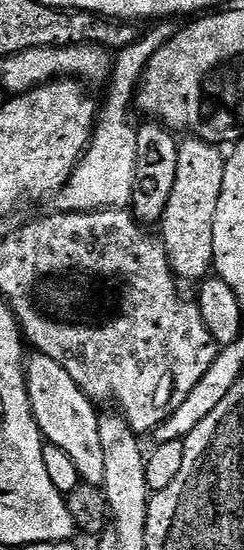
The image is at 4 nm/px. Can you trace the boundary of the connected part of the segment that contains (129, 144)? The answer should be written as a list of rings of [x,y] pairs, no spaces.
[[[156,21],[152,30],[140,33],[133,44],[121,48],[114,55],[109,85],[106,87],[107,99],[98,107],[91,143],[87,145],[83,158],[71,173],[70,182],[57,195],[60,211],[85,212],[130,207],[137,172],[138,140],[137,122],[131,119],[131,110],[133,114],[136,109],[135,96],[139,92],[139,83],[143,80],[149,60],[153,60],[153,56],[157,56],[163,45],[173,40],[173,36],[177,36],[181,29],[180,23],[175,22],[178,21]]]

